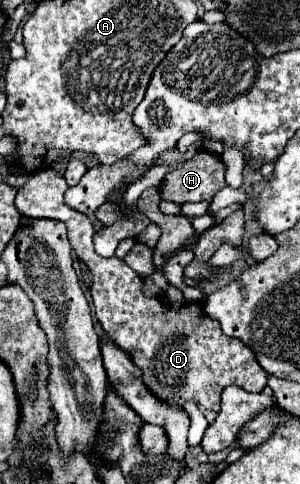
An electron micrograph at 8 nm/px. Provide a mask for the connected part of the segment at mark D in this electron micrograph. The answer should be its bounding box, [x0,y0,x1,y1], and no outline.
[16,170,266,410]

